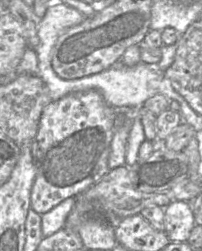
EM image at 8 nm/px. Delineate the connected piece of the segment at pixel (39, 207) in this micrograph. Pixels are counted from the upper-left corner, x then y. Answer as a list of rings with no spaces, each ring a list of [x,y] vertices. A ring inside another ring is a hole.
[[[97,90],[76,92],[52,101],[40,117],[36,136],[31,142],[36,176],[31,190],[31,209],[40,215],[49,212],[65,199],[77,197],[95,185],[109,171],[112,141],[119,126],[119,110],[109,105]]]

